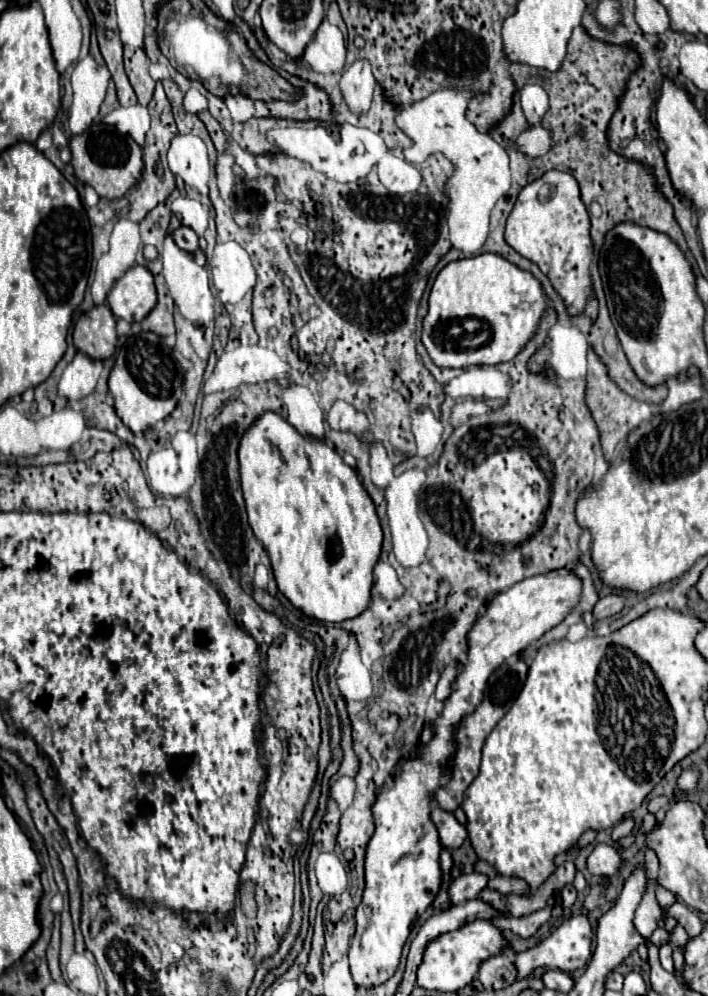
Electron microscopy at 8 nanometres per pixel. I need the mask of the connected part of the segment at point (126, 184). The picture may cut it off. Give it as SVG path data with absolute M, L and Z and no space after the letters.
M94 124L88 132L72 136L70 150L76 178L90 184L102 198L122 198L142 174L142 148L130 136L124 136L106 124Z

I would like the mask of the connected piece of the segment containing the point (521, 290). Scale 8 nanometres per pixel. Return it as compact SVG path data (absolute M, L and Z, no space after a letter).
M490 252L474 258L464 258L458 262L450 262L438 274L430 292L430 308L424 316L422 342L428 348L434 364L444 368L468 368L508 362L524 350L530 338L534 338L536 328L546 314L546 308L548 300L544 296L542 284L530 272L524 272L506 258Z

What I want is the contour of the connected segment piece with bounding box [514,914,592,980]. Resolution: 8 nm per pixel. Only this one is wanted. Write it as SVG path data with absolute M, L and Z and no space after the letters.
M572 916L562 926L558 926L546 940L542 940L538 946L516 954L516 968L518 968L518 980L526 978L536 968L560 968L564 972L574 972L578 968L584 968L592 958L592 928L586 916Z

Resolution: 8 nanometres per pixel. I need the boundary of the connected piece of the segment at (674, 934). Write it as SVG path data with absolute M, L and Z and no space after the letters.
M678 924L670 933L668 940L670 944L674 944L674 946L680 946L680 948L684 950L684 948L686 948L686 944L690 942L690 936L688 936L684 927Z

